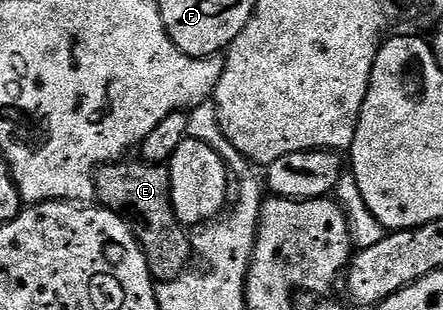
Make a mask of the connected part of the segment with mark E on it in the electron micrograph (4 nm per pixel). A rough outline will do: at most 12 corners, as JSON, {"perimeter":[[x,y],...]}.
{"perimeter":[[108,163],[97,202],[124,213],[155,281],[191,266],[170,172]]}

